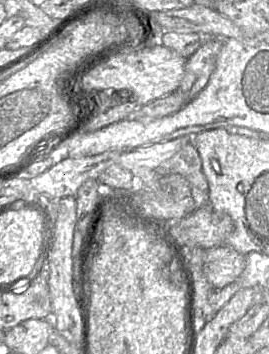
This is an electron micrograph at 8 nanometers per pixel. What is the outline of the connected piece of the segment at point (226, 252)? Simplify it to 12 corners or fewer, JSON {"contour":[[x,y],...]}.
{"contour":[[228,245],[204,250],[214,290],[236,281],[246,256]]}

